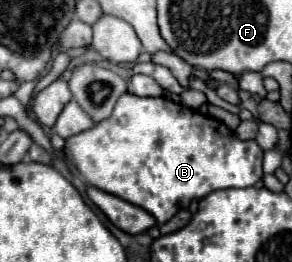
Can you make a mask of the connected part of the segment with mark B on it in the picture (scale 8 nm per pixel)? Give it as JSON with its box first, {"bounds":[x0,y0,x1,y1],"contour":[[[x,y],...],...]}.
{"bounds":[62,93,262,225],"contour":[[[124,93],[110,119],[100,121],[90,131],[82,131],[70,139],[62,149],[66,159],[86,177],[92,187],[112,193],[132,205],[148,211],[158,225],[170,221],[180,209],[188,207],[192,199],[202,199],[216,189],[252,187],[262,179],[262,149],[256,141],[242,141],[222,121],[204,113],[192,111],[182,103],[166,97],[138,97]]]}

